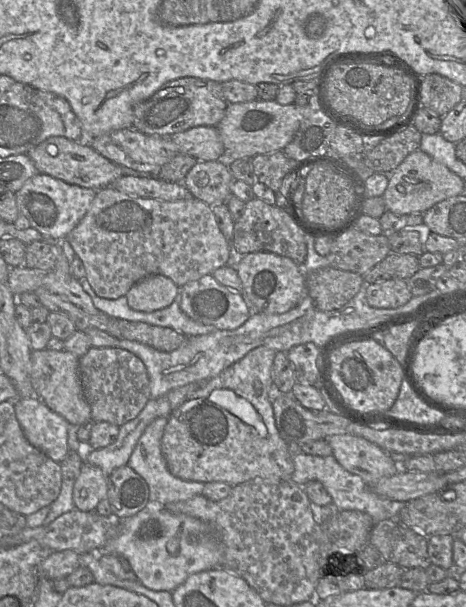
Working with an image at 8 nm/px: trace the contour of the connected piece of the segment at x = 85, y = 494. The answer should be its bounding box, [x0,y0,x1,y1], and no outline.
[74,463,108,512]

